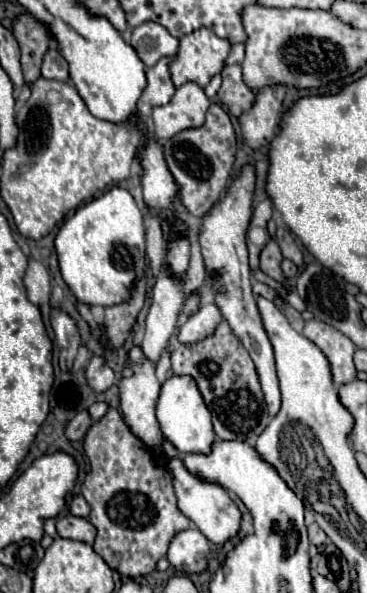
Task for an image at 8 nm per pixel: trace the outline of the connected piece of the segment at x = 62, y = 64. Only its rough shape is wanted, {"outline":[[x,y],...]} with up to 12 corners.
{"outline":[[50,47],[42,61],[46,79],[68,81],[68,63]]}

